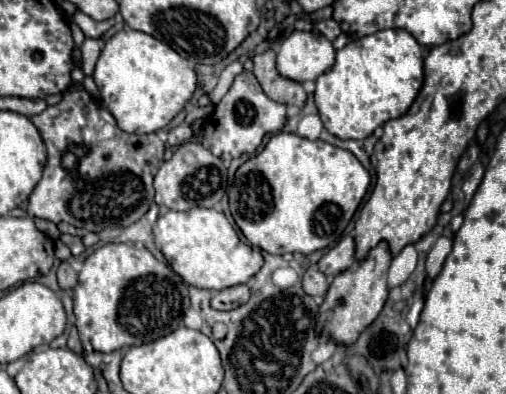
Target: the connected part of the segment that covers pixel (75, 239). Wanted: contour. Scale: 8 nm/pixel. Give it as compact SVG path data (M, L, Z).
M61 234L61 242L65 242L65 244L69 246L69 250L71 250L75 256L79 256L79 254L85 250L85 246L83 246L83 242L81 242L79 236L73 236L73 234Z

